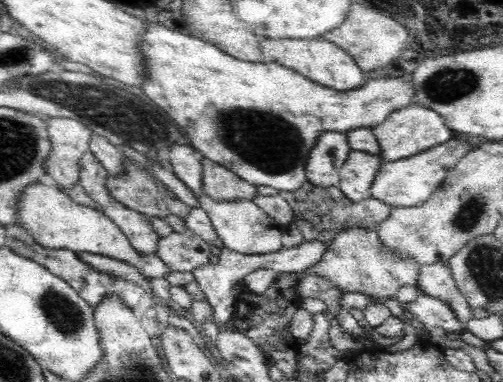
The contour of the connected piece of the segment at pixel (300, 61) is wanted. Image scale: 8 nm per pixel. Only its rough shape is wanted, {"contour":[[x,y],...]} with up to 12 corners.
{"contour":[[321,37],[263,38],[262,54],[340,92],[366,73]]}

